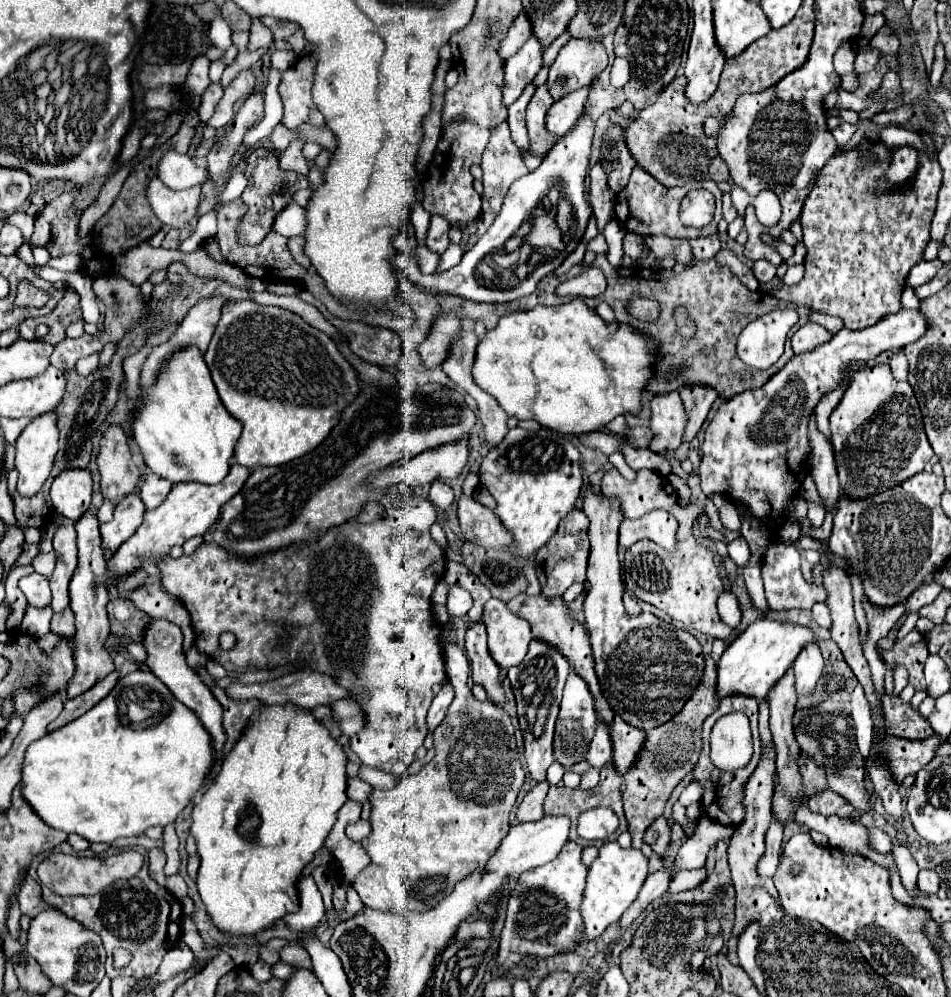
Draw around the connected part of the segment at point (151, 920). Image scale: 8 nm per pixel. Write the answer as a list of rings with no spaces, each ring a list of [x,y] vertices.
[[[147,866],[141,868],[139,874],[135,874],[129,880],[117,880],[111,886],[107,886],[101,894],[95,896],[59,896],[49,892],[47,888],[43,890],[43,900],[47,904],[57,906],[63,910],[69,918],[77,920],[85,928],[97,932],[111,954],[115,948],[125,948],[133,952],[133,962],[117,972],[123,976],[151,976],[157,966],[159,958],[181,938],[181,904],[171,898],[171,894],[163,888],[159,888],[147,874]]]

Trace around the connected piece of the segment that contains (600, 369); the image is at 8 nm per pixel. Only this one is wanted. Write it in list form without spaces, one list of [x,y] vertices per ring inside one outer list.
[[[575,298],[571,302],[559,304],[559,306],[535,306],[533,310],[521,310],[521,312],[513,312],[507,314],[499,320],[497,328],[489,330],[485,334],[485,340],[479,342],[477,348],[477,360],[475,360],[475,368],[473,368],[473,376],[475,382],[485,388],[487,392],[491,392],[499,406],[509,414],[509,416],[517,416],[519,420],[537,420],[541,426],[563,432],[563,434],[579,434],[579,432],[593,432],[593,430],[601,430],[605,424],[609,424],[615,416],[619,414],[637,414],[643,410],[643,398],[647,396],[647,384],[655,378],[655,362],[657,362],[657,352],[659,352],[659,340],[633,328],[631,324],[619,324],[615,322],[605,322],[593,308],[589,308],[581,298]]]

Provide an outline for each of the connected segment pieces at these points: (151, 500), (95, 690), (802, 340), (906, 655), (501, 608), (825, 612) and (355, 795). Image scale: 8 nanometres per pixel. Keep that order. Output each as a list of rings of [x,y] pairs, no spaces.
[[[153,472],[145,474],[143,486],[141,486],[141,500],[143,500],[143,504],[145,504],[149,510],[151,510],[151,508],[157,508],[157,506],[165,500],[167,492],[171,490],[171,486],[173,486],[171,482],[167,482],[167,480],[155,476]]]
[[[111,672],[111,674],[105,676],[103,680],[99,680],[93,688],[89,688],[85,694],[81,694],[81,696],[77,696],[77,698],[71,698],[71,700],[65,700],[65,710],[61,712],[61,716],[59,716],[57,720],[53,720],[53,722],[47,726],[47,730],[53,732],[53,730],[69,724],[71,720],[83,716],[83,712],[91,710],[97,702],[101,702],[101,700],[113,690],[113,686],[117,684],[117,678],[119,678],[119,674],[117,674],[117,672]]]
[[[807,322],[803,324],[795,334],[793,334],[793,350],[795,352],[807,352],[811,348],[817,348],[821,344],[825,344],[827,340],[831,340],[831,332],[819,324],[813,324],[813,322]]]
[[[913,628],[903,640],[895,640],[893,648],[881,650],[881,658],[889,664],[891,670],[897,666],[903,666],[909,672],[909,684],[915,690],[925,690],[925,678],[923,678],[923,664],[929,656],[925,636]]]
[[[495,598],[485,604],[483,620],[487,626],[489,652],[493,660],[503,668],[517,666],[527,654],[531,640],[531,628],[527,620],[515,616],[505,602]]]
[[[817,602],[813,608],[811,608],[811,614],[813,614],[813,620],[823,626],[823,628],[829,628],[831,626],[831,618],[829,618],[829,608],[823,604],[823,602]]]
[[[349,778],[347,780],[349,782],[349,786],[347,786],[347,796],[351,798],[351,800],[355,800],[355,802],[369,802],[369,796],[371,796],[371,786],[367,784],[367,782],[363,782],[363,780],[359,780],[359,778]]]

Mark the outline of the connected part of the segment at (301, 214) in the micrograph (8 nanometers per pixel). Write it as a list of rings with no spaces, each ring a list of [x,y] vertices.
[[[289,204],[277,214],[277,218],[273,222],[273,230],[287,238],[301,236],[303,224],[305,224],[305,210],[299,204]]]

